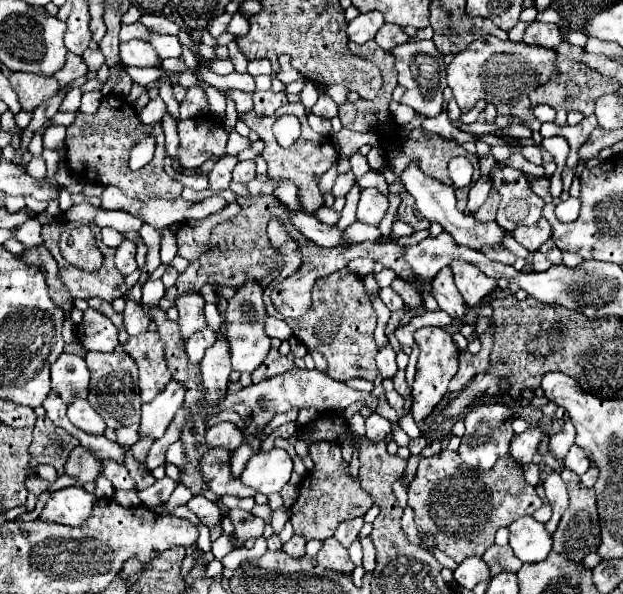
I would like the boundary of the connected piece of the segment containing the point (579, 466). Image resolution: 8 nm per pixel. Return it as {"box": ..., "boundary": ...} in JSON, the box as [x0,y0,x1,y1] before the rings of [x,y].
{"box":[563,445,591,475],"boundary":[[[573,445],[571,449],[569,449],[569,457],[565,457],[565,463],[563,463],[567,469],[571,469],[571,471],[575,471],[577,475],[583,475],[587,469],[589,469],[589,465],[591,465],[591,461],[589,461],[589,457],[585,455],[585,451],[579,447],[579,445]]]}

